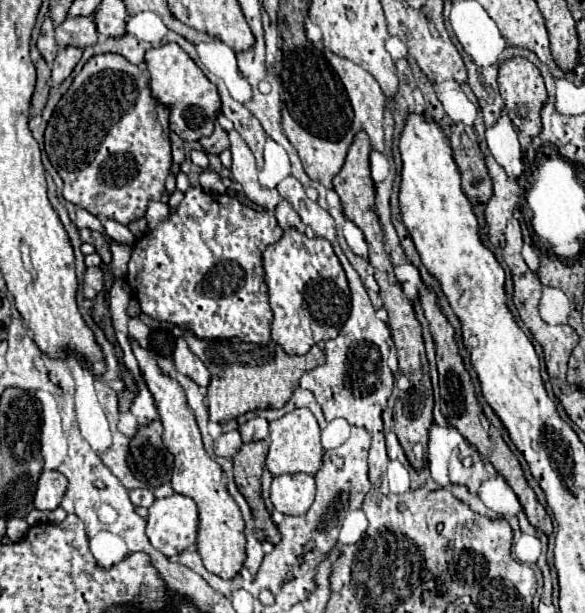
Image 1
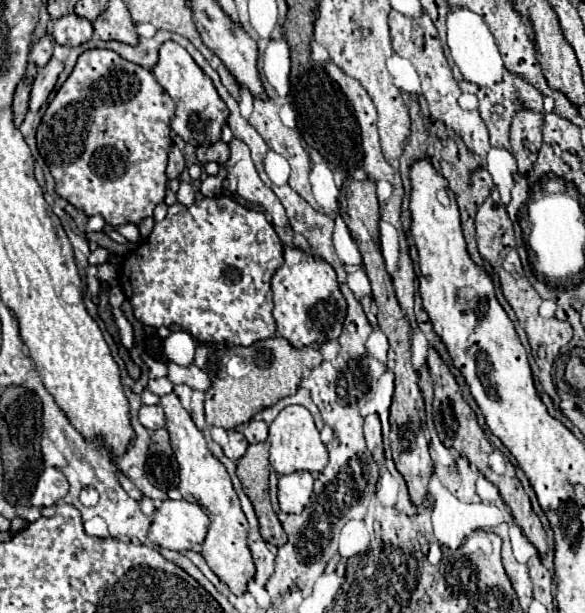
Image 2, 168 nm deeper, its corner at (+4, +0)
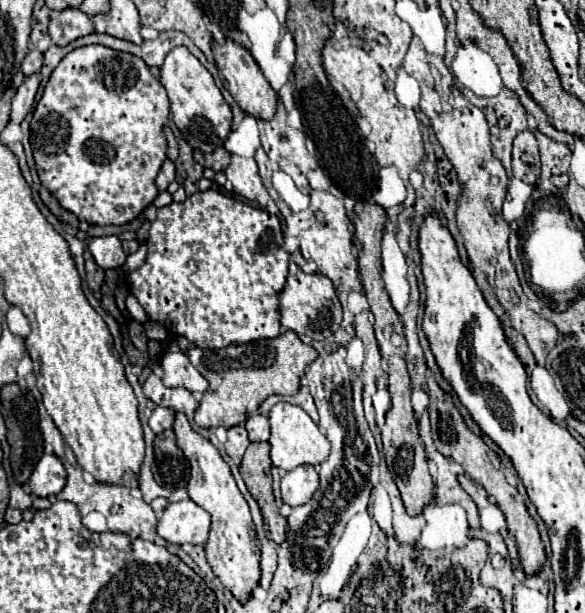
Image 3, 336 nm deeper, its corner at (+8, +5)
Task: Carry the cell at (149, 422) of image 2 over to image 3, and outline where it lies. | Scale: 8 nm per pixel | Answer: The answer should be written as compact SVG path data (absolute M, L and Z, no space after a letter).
M155 406L155 410L153 410L151 416L149 416L149 426L151 426L151 430L157 434L157 432L163 432L163 430L171 428L173 416L175 416L175 412L173 412L171 408Z

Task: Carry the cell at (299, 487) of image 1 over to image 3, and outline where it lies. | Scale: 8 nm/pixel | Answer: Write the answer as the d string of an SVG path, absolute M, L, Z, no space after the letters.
M297 466L281 478L281 496L289 506L301 506L311 500L319 486L319 476L313 466Z

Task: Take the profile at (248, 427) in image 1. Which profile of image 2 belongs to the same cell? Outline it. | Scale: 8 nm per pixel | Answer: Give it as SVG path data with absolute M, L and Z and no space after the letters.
M253 419L245 429L243 429L243 435L249 443L259 443L259 441L267 441L267 425L265 421L259 421L259 419Z

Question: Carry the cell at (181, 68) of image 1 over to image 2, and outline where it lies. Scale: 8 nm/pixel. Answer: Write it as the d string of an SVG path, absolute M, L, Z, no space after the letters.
M165 41L159 51L159 63L153 67L159 85L171 95L177 109L171 119L171 129L191 145L213 145L221 139L221 127L227 123L229 109L219 97L213 81L193 61L193 57L175 41Z

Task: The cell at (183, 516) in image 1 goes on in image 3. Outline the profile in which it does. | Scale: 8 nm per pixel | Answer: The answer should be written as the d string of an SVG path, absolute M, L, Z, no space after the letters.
M193 500L171 502L157 520L157 534L171 544L205 544L211 518Z

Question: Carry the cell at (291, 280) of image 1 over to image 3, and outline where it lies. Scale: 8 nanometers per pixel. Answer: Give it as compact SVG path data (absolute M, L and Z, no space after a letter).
M297 270L295 274L287 276L285 288L279 294L279 312L281 312L281 326L287 330L297 332L299 336L307 334L313 340L329 338L341 324L341 304L335 294L333 282L323 274L305 274Z

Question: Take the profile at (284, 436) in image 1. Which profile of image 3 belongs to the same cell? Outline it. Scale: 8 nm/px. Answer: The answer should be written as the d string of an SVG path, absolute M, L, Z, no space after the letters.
M279 402L269 412L271 422L271 462L281 470L293 470L301 464L321 464L329 456L329 440L319 432L317 424L307 416L307 412L289 402Z

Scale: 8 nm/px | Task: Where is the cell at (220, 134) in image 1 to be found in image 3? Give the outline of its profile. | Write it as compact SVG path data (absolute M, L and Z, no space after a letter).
M223 146L217 148L217 150L211 152L211 154L205 154L205 152L201 152L201 150L195 150L195 152L193 152L193 160L195 160L195 162L199 162L203 168L213 168L215 172L225 170L227 164L229 164L229 158L231 158L231 154L229 154Z

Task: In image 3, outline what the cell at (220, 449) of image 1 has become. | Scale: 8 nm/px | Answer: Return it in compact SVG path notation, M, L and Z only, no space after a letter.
M233 426L227 430L229 432L229 438L225 442L225 452L233 458L233 460L239 460L243 456L243 452L247 450L247 446L251 444L249 438L247 438L247 432L243 426Z

